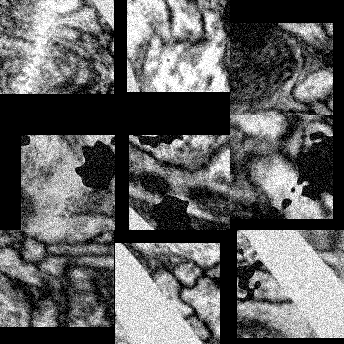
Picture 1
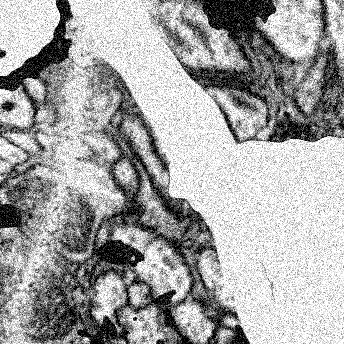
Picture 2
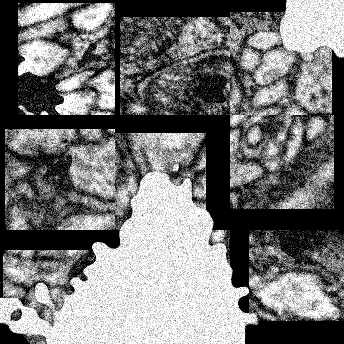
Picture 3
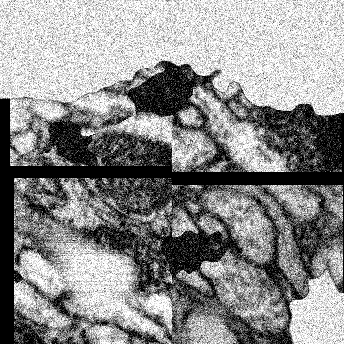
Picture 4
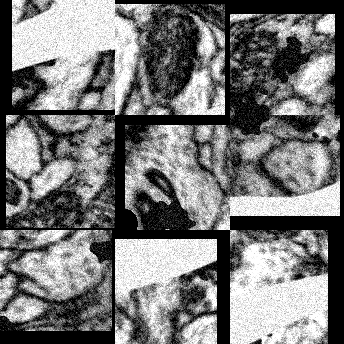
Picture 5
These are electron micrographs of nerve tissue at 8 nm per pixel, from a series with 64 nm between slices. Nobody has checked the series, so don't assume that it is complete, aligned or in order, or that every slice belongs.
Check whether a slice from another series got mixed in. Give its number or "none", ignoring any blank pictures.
none

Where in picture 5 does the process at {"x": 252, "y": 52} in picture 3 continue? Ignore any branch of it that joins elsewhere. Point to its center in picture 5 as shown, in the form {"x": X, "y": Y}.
{"x": 20, "y": 151}

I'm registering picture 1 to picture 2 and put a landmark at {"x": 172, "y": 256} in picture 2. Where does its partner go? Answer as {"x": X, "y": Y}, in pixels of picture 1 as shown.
{"x": 215, "y": 82}

